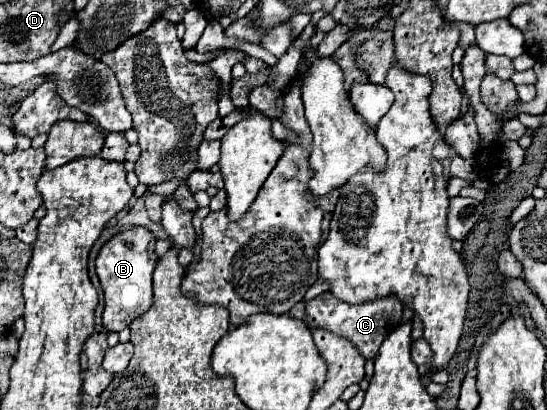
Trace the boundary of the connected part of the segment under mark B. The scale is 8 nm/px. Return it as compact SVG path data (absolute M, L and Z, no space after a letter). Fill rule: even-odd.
M132 227L114 235L98 253L96 273L104 291L102 325L106 331L122 331L152 305L152 273L156 269L154 255L156 237L146 227Z

